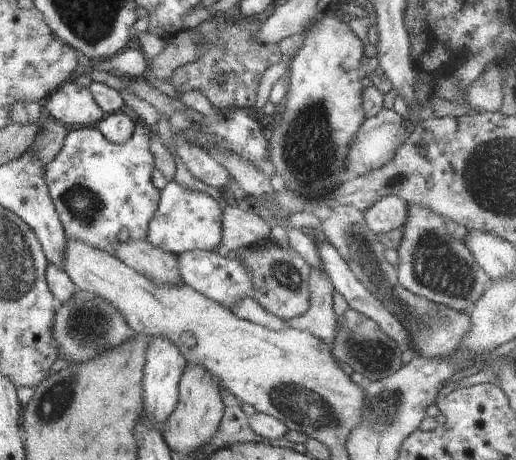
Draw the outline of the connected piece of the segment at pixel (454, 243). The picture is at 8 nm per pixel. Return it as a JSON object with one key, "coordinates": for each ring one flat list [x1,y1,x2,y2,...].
{"coordinates":[[418,204,407,207,404,232,397,248,399,262,396,268,399,283,416,296,457,311,468,312,490,284,490,276,476,264,465,242,448,233,447,220,440,214]]}

